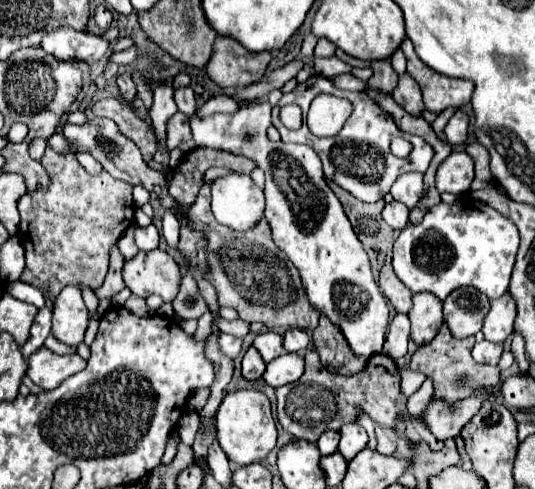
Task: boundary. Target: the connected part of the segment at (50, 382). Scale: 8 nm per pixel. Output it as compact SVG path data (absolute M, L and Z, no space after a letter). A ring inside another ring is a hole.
M41 347L37 353L33 353L27 363L29 363L27 375L33 379L35 385L39 385L45 391L55 389L61 381L79 373L87 365L87 361L81 359L77 353L55 355L47 347Z

